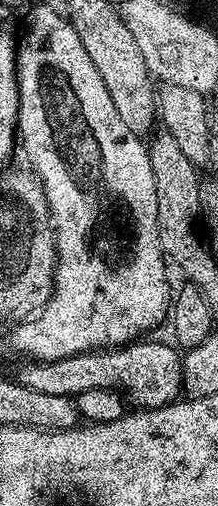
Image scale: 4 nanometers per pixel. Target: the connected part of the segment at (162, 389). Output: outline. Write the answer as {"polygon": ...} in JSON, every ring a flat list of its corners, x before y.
{"polygon":[[135,340,128,346,108,350,89,350,86,354,68,356,55,362,31,361,16,374,16,380,36,392,48,392,48,396,76,396,92,388,117,390,138,408,166,406,169,402,179,401,184,390,183,355,169,341,146,341,150,340]]}

